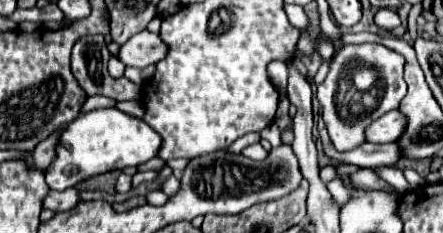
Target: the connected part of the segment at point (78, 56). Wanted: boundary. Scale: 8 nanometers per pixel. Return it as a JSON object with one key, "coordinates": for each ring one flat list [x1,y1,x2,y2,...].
{"coordinates":[[103,36,77,40,71,56,71,70,87,96,109,96,115,100,139,100,143,88,127,78,111,78,107,72,109,50]]}

